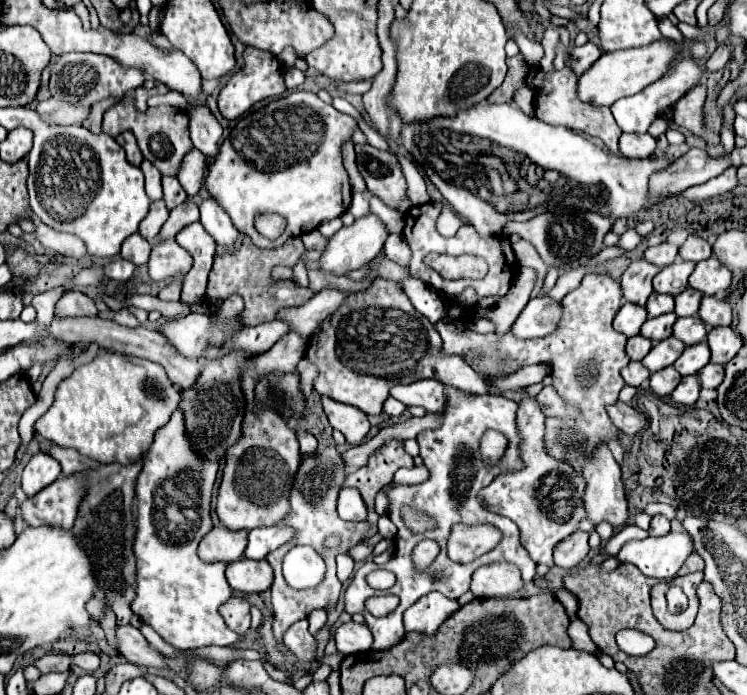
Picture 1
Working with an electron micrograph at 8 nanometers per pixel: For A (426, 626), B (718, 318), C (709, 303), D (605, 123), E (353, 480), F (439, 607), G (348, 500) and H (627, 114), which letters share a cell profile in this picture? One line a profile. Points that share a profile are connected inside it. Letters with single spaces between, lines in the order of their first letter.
A F
B C
D
E
G
H

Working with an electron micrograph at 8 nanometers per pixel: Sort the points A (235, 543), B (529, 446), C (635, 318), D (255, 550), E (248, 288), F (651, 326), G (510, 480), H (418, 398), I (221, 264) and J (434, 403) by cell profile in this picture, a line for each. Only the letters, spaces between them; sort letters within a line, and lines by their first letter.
A
B G
C
D
E I
F
H J

